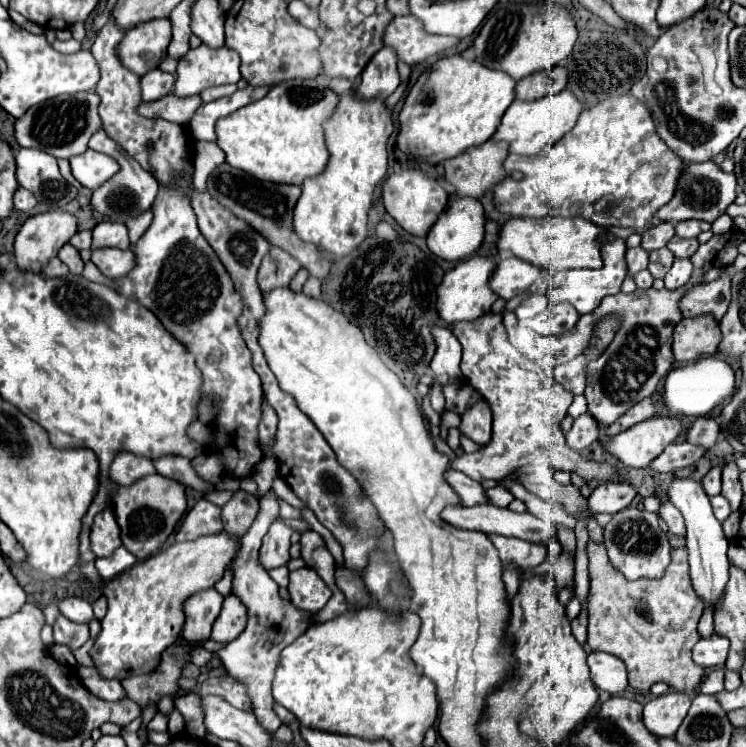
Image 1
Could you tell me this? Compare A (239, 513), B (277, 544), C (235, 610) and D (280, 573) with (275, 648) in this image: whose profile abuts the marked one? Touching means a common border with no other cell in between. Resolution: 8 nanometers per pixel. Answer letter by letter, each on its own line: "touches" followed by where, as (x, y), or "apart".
A: touches (253, 520)
B: touches (261, 544)
C: touches (246, 618)
D: touches (273, 579)

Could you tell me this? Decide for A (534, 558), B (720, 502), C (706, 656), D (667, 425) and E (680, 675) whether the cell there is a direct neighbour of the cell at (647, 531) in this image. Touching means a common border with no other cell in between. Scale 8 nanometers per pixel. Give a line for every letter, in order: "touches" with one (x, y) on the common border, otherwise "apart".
A: apart
B: apart
C: apart
D: apart
E: touches (639, 578)

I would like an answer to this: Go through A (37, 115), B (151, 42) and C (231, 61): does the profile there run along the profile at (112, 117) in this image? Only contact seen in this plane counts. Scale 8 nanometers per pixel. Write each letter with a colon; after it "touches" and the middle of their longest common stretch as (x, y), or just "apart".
A: touches (98, 107)
B: touches (122, 61)
C: apart

